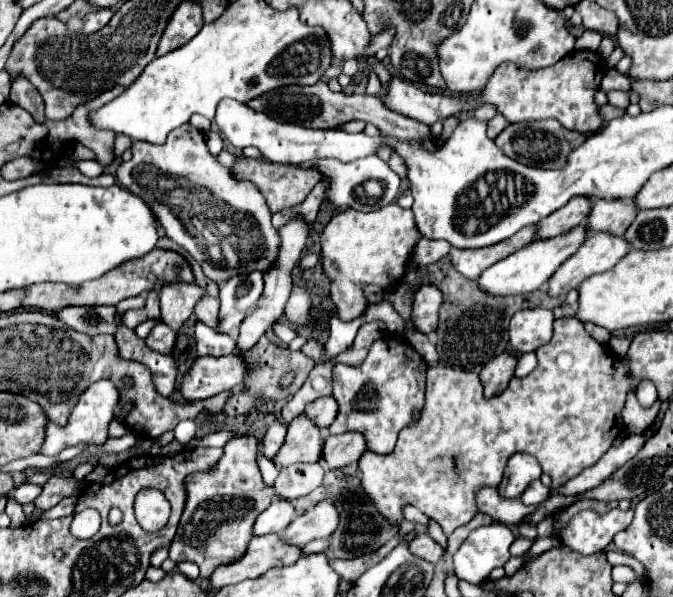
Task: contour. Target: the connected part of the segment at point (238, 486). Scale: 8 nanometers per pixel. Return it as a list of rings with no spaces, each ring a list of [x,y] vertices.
[[[241,435],[225,443],[223,455],[211,473],[195,473],[193,485],[187,485],[187,503],[175,539],[169,545],[169,559],[175,563],[193,561],[201,569],[201,577],[209,577],[219,565],[235,561],[251,541],[251,523],[265,511],[275,491],[261,479],[255,459],[255,437]]]

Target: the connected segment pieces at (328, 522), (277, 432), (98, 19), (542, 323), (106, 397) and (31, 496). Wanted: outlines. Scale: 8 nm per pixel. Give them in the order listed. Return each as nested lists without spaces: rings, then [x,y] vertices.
[[[321,501],[309,513],[295,517],[279,537],[287,545],[303,547],[313,539],[327,539],[335,531],[335,525],[339,525],[335,505],[331,505],[331,501]]]
[[[283,423],[271,425],[271,427],[267,429],[267,433],[263,435],[263,449],[261,449],[261,455],[267,457],[267,459],[271,459],[271,457],[279,451],[279,447],[283,445],[285,433],[287,433],[287,427],[285,427]]]
[[[99,9],[99,11],[87,13],[83,17],[83,33],[89,35],[89,33],[95,33],[95,31],[103,29],[109,23],[111,17],[113,17],[113,11],[109,11],[109,9]]]
[[[547,309],[517,311],[509,323],[509,343],[515,355],[537,351],[553,335],[553,313]]]
[[[101,379],[97,383],[93,383],[91,387],[87,387],[79,399],[79,403],[75,405],[75,409],[69,415],[69,421],[65,427],[55,425],[53,421],[47,423],[45,427],[45,441],[41,447],[43,455],[57,455],[63,449],[75,447],[79,443],[87,443],[87,445],[103,445],[107,441],[107,427],[115,415],[115,407],[119,403],[119,389],[109,381],[109,379]]]
[[[25,483],[23,487],[19,489],[13,489],[7,497],[15,497],[19,503],[31,503],[35,501],[35,497],[41,493],[43,485],[33,485],[33,483]]]

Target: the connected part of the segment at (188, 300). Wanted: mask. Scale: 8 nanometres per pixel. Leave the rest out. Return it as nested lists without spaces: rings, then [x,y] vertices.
[[[173,281],[165,283],[159,289],[161,299],[161,319],[165,325],[169,325],[173,331],[177,331],[193,313],[195,301],[203,297],[203,289],[197,283],[183,283]]]

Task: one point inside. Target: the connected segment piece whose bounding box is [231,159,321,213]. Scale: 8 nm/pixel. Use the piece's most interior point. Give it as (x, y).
(283, 186)

